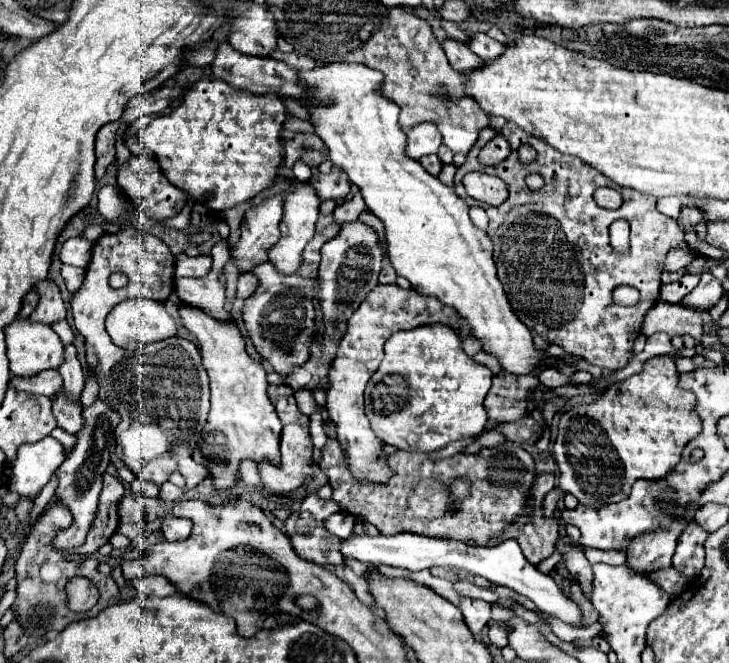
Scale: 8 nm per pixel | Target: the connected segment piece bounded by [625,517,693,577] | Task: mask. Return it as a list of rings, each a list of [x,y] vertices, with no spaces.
[[[689,517],[687,521],[681,521],[681,523],[673,523],[673,527],[667,527],[665,531],[653,531],[649,535],[639,535],[637,539],[633,539],[633,543],[629,543],[627,547],[627,567],[637,573],[637,575],[649,575],[657,569],[663,569],[663,567],[671,567],[671,557],[673,557],[673,551],[675,551],[675,545],[677,545],[677,537],[681,535],[683,527],[691,521],[693,517]]]

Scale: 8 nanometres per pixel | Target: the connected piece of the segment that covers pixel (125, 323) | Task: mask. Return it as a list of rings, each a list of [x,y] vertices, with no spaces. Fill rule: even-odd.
[[[127,299],[121,301],[109,315],[107,315],[107,333],[111,335],[113,343],[125,347],[125,349],[135,349],[153,341],[163,341],[167,337],[175,335],[175,321],[167,313],[165,305],[161,301],[153,299]]]

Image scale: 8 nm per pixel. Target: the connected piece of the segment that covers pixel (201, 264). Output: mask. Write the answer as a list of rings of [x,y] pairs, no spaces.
[[[179,255],[175,259],[175,277],[205,277],[211,271],[211,255]]]

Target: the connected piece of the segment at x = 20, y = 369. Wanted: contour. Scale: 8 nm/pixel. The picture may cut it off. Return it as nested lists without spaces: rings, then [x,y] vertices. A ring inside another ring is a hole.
[[[15,319],[5,327],[7,359],[13,375],[35,375],[37,371],[57,369],[61,365],[63,343],[45,323]]]

